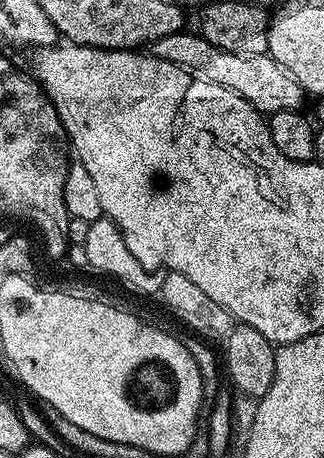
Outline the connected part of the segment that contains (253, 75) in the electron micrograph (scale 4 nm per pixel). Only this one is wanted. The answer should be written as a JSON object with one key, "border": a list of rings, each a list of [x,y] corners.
{"border":[[[185,29],[162,37],[157,43],[151,44],[151,54],[157,59],[178,65],[198,79],[205,79],[238,93],[238,97],[250,101],[250,105],[254,105],[254,109],[258,109],[265,117],[279,111],[298,111],[305,106],[306,92],[302,85],[298,85],[291,73],[278,65],[278,61],[274,61],[271,55],[226,53],[226,49],[218,49],[218,45],[210,45],[210,41],[206,41],[203,35],[191,35],[190,31]]]}

